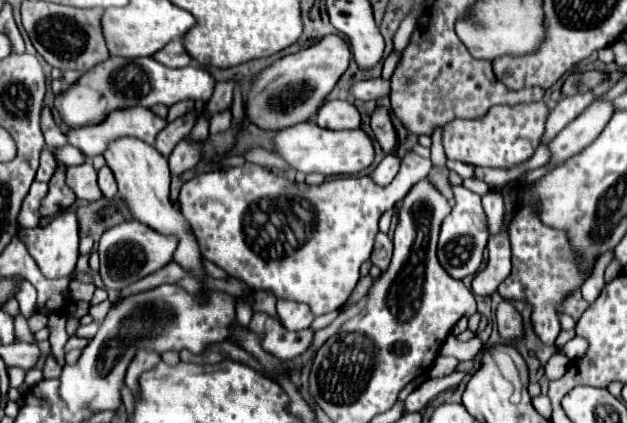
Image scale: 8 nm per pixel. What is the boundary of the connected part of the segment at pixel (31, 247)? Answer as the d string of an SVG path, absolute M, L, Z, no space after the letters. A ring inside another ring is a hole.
M71 209L63 211L61 215L57 215L53 221L49 221L43 227L39 225L33 229L19 229L17 237L25 243L29 255L35 259L35 263L39 265L41 273L47 279L69 277L73 273L77 257L79 257L79 227L77 227L77 217Z

